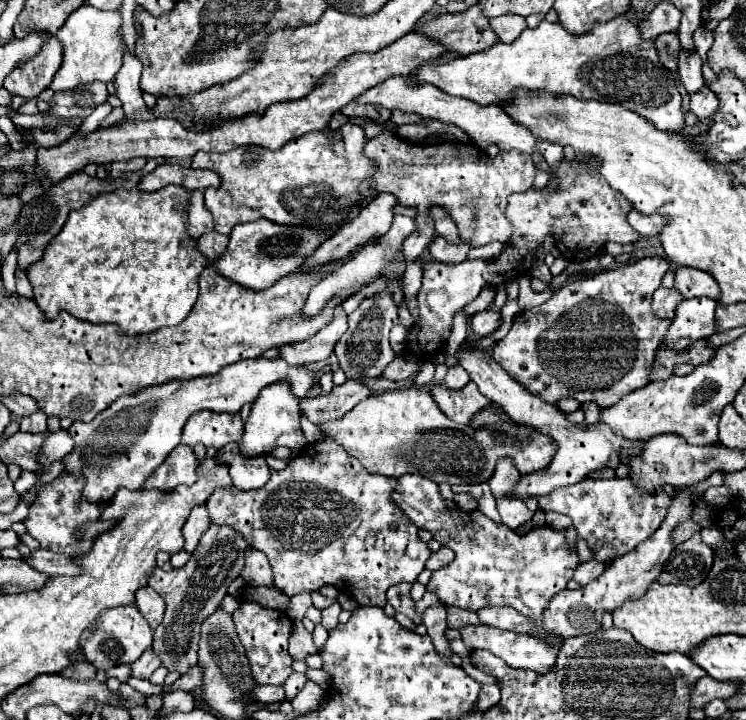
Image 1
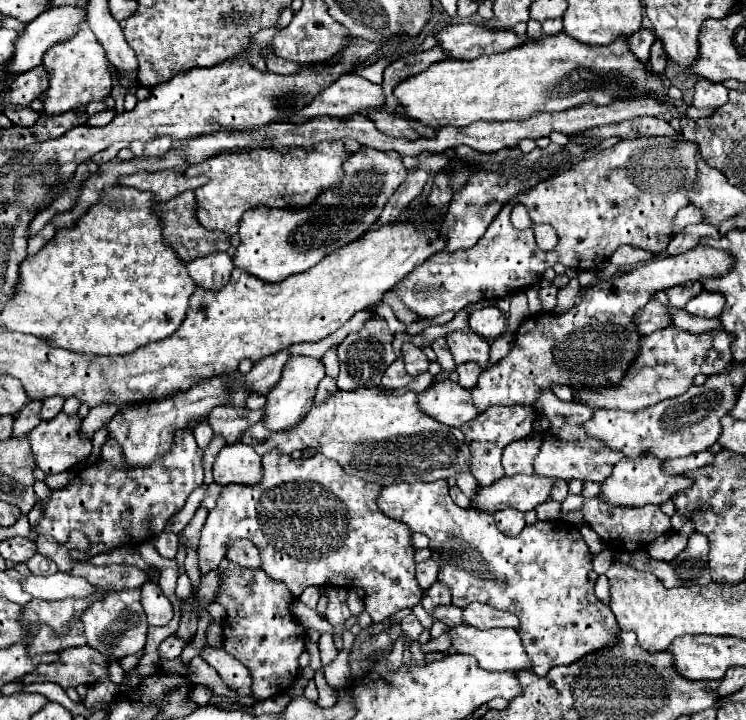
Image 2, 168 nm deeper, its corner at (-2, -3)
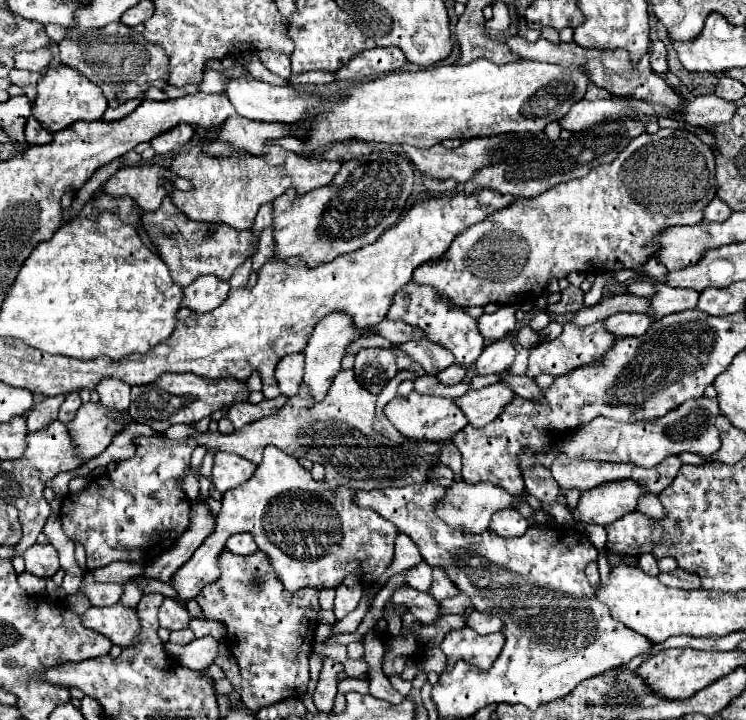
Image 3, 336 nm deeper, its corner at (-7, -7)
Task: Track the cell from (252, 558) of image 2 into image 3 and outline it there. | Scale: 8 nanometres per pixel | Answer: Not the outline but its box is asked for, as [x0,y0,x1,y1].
[227,534,257,556]

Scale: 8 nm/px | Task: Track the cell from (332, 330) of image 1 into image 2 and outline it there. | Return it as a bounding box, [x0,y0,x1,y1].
[246,350,290,394]

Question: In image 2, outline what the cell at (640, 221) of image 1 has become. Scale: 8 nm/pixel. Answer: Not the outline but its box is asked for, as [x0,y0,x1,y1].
[670,204,702,238]

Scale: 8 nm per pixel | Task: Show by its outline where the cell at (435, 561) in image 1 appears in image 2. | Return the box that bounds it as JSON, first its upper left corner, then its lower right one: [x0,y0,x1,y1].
[416,558,438,590]

